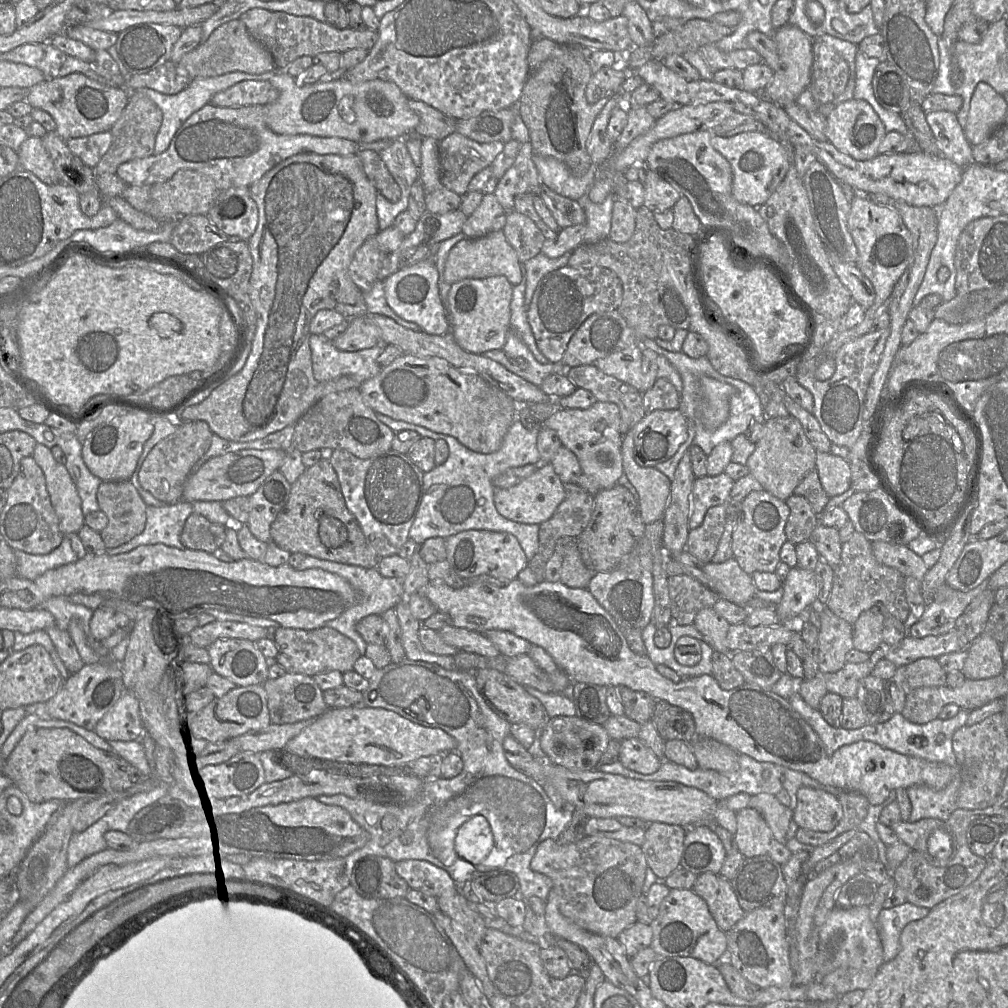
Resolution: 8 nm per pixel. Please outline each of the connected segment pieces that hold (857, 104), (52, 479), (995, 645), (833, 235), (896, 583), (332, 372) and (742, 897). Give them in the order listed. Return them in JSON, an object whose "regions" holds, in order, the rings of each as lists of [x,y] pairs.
{"regions":[[[[851,99],[838,104],[826,117],[826,137],[839,151],[858,161],[878,155],[878,148],[887,131],[873,107],[863,99]]],[[[36,443],[32,457],[45,476],[60,531],[64,536],[78,533],[84,525],[85,515],[81,498],[65,464],[57,462],[51,450],[39,443]]],[[[982,632],[968,647],[962,672],[966,679],[980,680],[1003,673],[1001,644]]],[[[818,159],[810,164],[802,179],[816,231],[828,252],[828,257],[829,254],[834,254],[843,262],[856,263],[858,250],[848,228],[850,202],[846,198],[841,183]]],[[[854,531],[842,544],[840,563],[834,568],[832,590],[826,607],[836,616],[854,624],[859,615],[881,602],[888,612],[904,622],[910,613],[904,592],[904,576],[895,568],[879,563],[872,553],[871,542]]],[[[311,334],[309,343],[312,353],[312,367],[314,377],[319,382],[332,381],[341,376],[351,376],[362,382],[373,378],[382,369],[382,367],[378,364],[377,359],[383,352],[384,346],[388,345],[377,345],[373,348],[354,352],[340,351],[324,334]]],[[[767,854],[745,858],[730,882],[746,913],[762,907],[784,905],[787,899],[783,865]]]]}

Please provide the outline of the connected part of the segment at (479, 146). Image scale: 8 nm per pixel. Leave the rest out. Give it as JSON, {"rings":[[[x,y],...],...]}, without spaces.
{"rings":[[[457,131],[446,136],[439,141],[441,184],[463,196],[473,177],[492,164],[504,144],[480,143]]]}

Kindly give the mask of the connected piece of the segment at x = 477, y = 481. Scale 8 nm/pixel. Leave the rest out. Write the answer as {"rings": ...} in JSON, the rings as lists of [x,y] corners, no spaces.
{"rings":[[[376,413],[376,416],[394,432],[412,430],[421,437],[429,437],[433,440],[443,439],[449,447],[447,460],[423,474],[423,494],[409,530],[410,539],[421,544],[432,537],[445,539],[466,530],[505,532],[517,538],[528,561],[533,559],[539,547],[539,525],[523,524],[503,517],[494,504],[496,488],[493,485],[493,480],[510,468],[542,463],[537,448],[537,430],[527,429],[519,419],[514,420],[504,437],[501,448],[496,452],[484,454],[467,448],[450,435],[394,420],[381,413]]]}

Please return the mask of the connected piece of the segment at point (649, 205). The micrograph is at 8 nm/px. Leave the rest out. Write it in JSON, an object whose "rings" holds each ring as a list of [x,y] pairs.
{"rings":[[[647,170],[644,182],[645,199],[643,206],[651,212],[672,209],[681,194],[656,172]]]}

